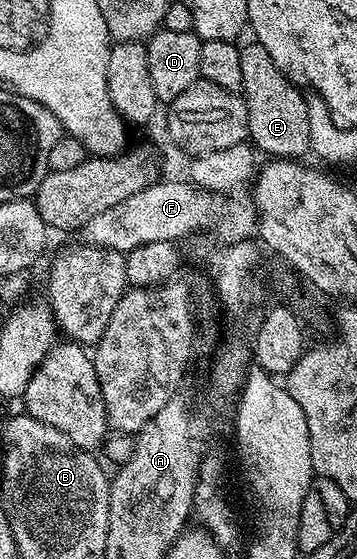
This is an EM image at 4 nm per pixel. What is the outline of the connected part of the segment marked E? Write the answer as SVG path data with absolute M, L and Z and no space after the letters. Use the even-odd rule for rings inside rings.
M248 41L239 47L241 53L241 85L242 97L245 101L245 109L249 117L247 133L250 142L254 144L260 152L263 151L267 157L277 159L293 159L296 161L304 158L303 154L311 151L311 142L309 141L309 109L304 92L296 84L292 83L287 76L273 65L273 57L269 57L269 52L259 43Z

